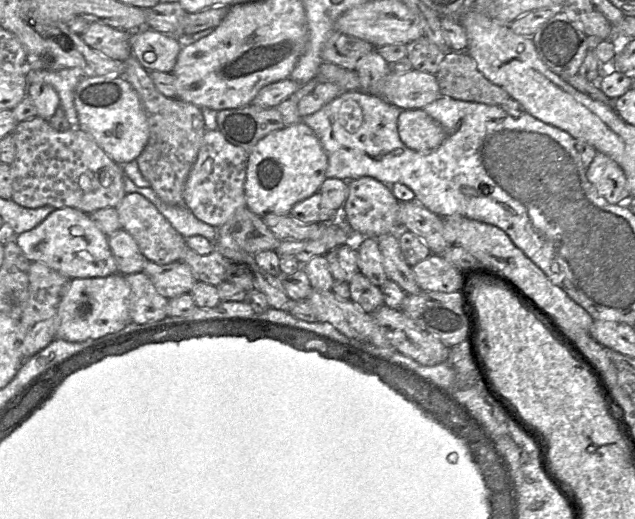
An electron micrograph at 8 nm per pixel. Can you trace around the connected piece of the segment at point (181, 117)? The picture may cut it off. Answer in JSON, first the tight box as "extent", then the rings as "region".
{"extent":[122,54,207,206],"region":[[[134,54],[123,62],[122,77],[139,95],[149,123],[149,138],[137,158],[138,167],[163,202],[172,206],[184,205],[185,183],[207,131],[201,108],[179,98],[169,98],[161,94],[151,80],[149,71]]]}

